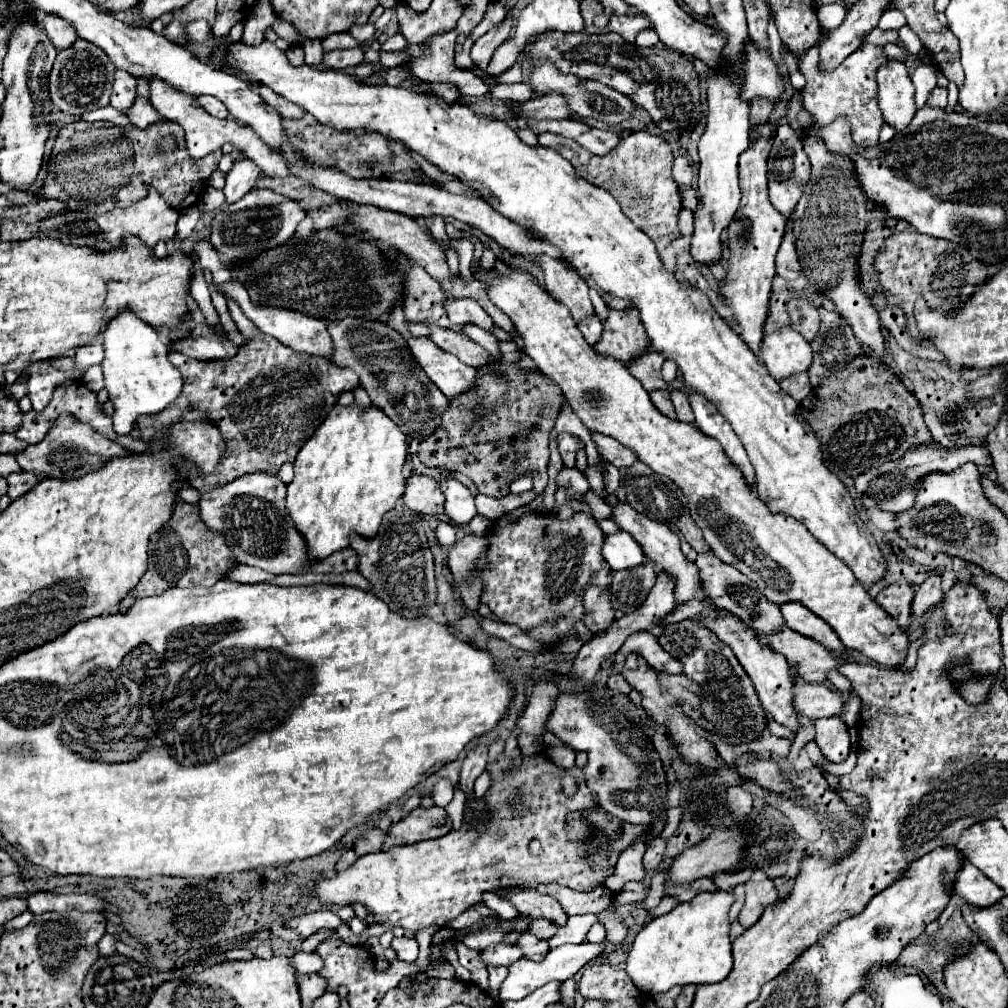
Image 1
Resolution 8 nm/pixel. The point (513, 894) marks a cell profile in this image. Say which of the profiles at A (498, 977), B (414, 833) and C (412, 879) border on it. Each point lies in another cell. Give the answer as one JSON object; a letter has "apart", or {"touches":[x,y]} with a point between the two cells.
{"A":"apart","B":"apart","C":{"touches":[515,885]}}

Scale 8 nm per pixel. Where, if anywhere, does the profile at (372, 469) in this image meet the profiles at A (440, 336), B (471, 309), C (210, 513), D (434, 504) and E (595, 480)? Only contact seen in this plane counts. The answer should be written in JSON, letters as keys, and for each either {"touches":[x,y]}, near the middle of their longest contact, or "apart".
{"A":"apart","B":"apart","C":{"touches":[303,535]},"D":{"touches":[403,491]},"E":"apart"}

